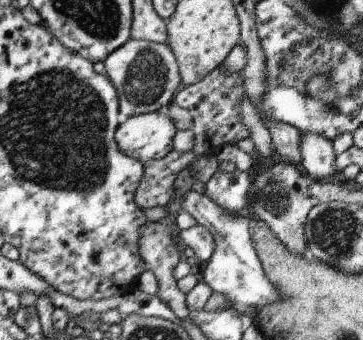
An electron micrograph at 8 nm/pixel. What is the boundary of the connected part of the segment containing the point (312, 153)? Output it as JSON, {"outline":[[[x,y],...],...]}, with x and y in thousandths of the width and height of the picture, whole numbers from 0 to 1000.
{"outline":[[[829,391],[826,447],[832,500],[865,529],[939,526],[923,500],[917,415],[876,391]]]}

